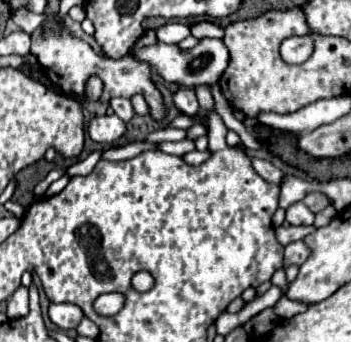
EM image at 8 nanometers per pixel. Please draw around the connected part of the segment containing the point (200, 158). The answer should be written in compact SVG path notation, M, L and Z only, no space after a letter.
M205 149L205 151L191 151L191 153L187 153L187 155L183 155L183 159L189 163L189 165L201 165L203 161L207 161L211 157L211 151L209 149Z

